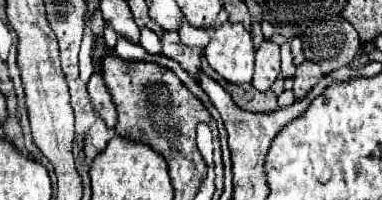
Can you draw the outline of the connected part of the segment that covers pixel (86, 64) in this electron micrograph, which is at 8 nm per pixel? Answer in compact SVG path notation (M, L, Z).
M90 32L84 36L79 51L79 76L80 79L87 83L94 73L92 65L92 46L94 46L94 34Z

